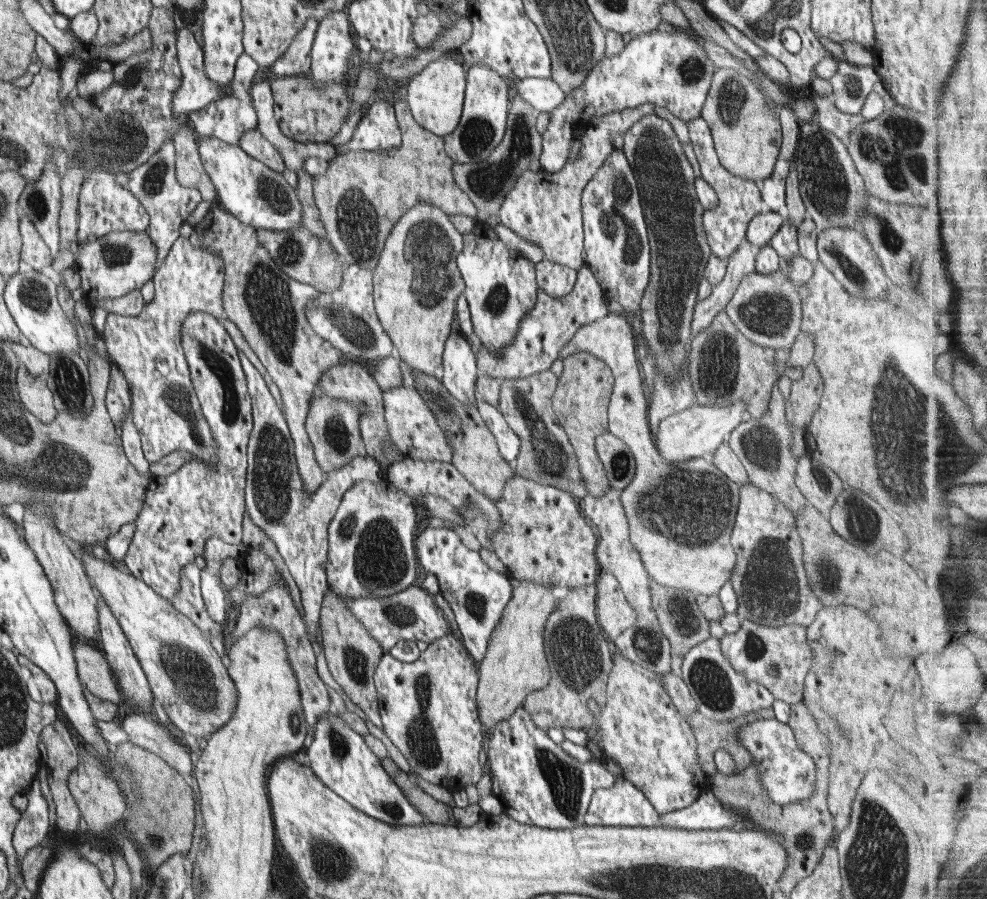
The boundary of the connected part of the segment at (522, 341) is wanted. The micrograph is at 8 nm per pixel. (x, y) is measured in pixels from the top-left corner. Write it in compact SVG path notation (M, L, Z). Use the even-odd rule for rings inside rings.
M586 264L578 272L578 276L574 288L562 298L552 298L539 288L537 303L521 320L516 337L500 353L490 353L488 349L484 349L484 345L480 345L476 356L477 366L486 370L490 377L504 380L522 379L548 370L552 362L559 358L560 351L576 335L576 330L589 322L604 318L604 315L609 312L604 301L605 294Z

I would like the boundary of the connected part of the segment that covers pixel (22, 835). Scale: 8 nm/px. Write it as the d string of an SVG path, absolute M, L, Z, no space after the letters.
M35 774L34 785L28 790L27 797L26 810L21 811L22 818L16 824L13 836L13 847L17 852L17 862L20 862L20 867L29 850L40 845L44 837L48 836L50 828L48 804L42 795L38 774Z

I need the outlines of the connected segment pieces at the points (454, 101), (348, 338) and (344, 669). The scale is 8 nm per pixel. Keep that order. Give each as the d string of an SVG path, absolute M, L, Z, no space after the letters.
M448 55L429 62L418 74L408 79L404 100L420 126L444 137L459 125L465 99L466 69L457 57Z
M345 265L340 288L320 292L305 308L314 332L353 361L368 364L395 354L392 340L380 324L373 299L372 271L365 267Z
M332 590L325 592L320 611L320 643L325 650L325 658L332 677L352 704L357 705L376 727L383 729L374 687L373 674L384 654L382 647L367 633L366 627L359 622L345 605L345 599Z

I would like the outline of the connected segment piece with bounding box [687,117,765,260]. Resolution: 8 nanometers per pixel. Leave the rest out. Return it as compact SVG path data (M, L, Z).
M698 117L687 122L689 137L700 165L700 176L717 192L718 204L712 212L702 214L702 222L711 254L725 260L730 258L746 240L748 224L765 211L760 185L747 178L730 174L719 161L708 123Z

